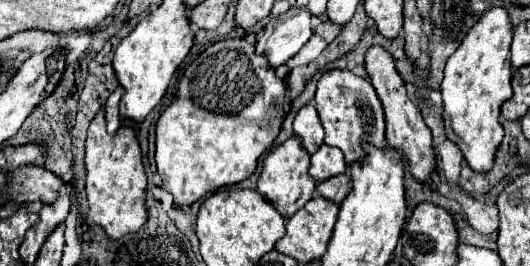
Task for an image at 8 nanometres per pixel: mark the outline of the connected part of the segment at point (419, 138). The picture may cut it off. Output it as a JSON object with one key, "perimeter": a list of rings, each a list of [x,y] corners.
{"perimeter":[[[372,46],[366,52],[364,58],[364,66],[368,72],[368,78],[372,82],[372,86],[376,88],[376,94],[384,106],[384,114],[386,114],[386,142],[392,148],[402,148],[404,150],[404,158],[410,162],[410,172],[424,182],[432,182],[432,172],[436,168],[436,158],[434,158],[434,148],[432,148],[432,134],[430,128],[424,124],[424,118],[420,114],[420,106],[416,102],[412,102],[408,98],[408,90],[406,84],[402,80],[402,76],[398,74],[396,66],[394,66],[394,58],[390,52],[386,52],[382,46]]]}

